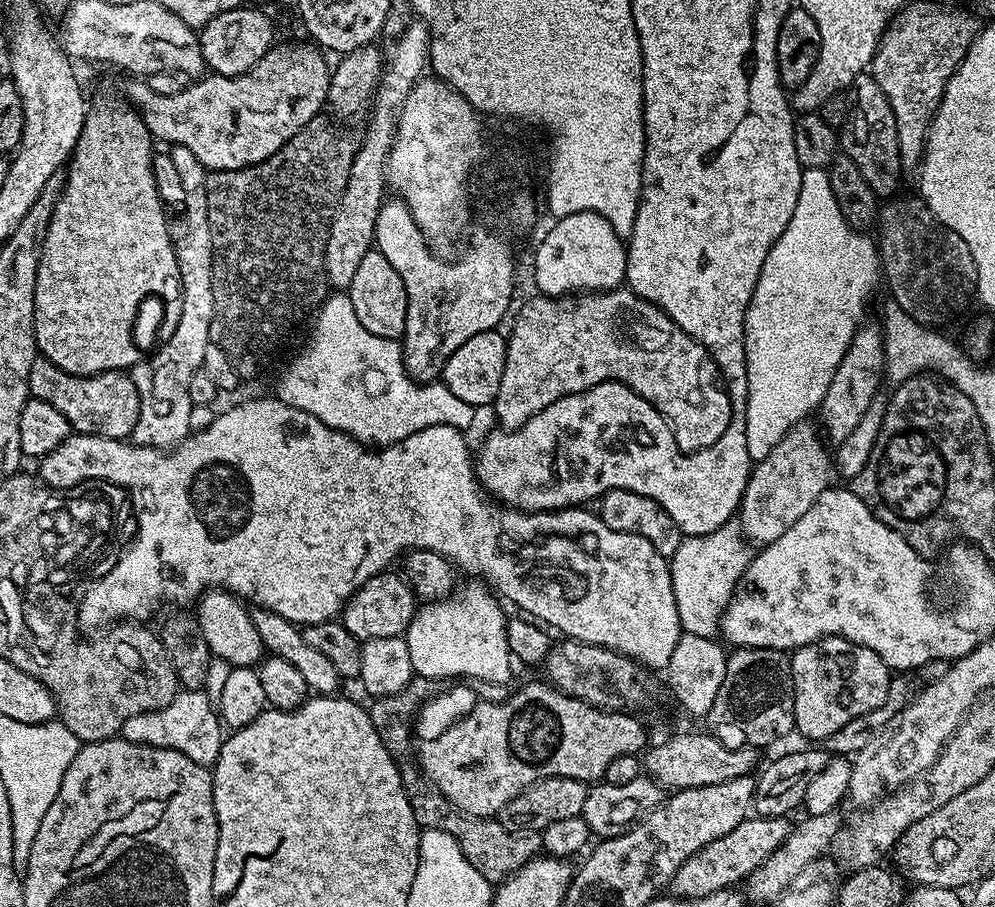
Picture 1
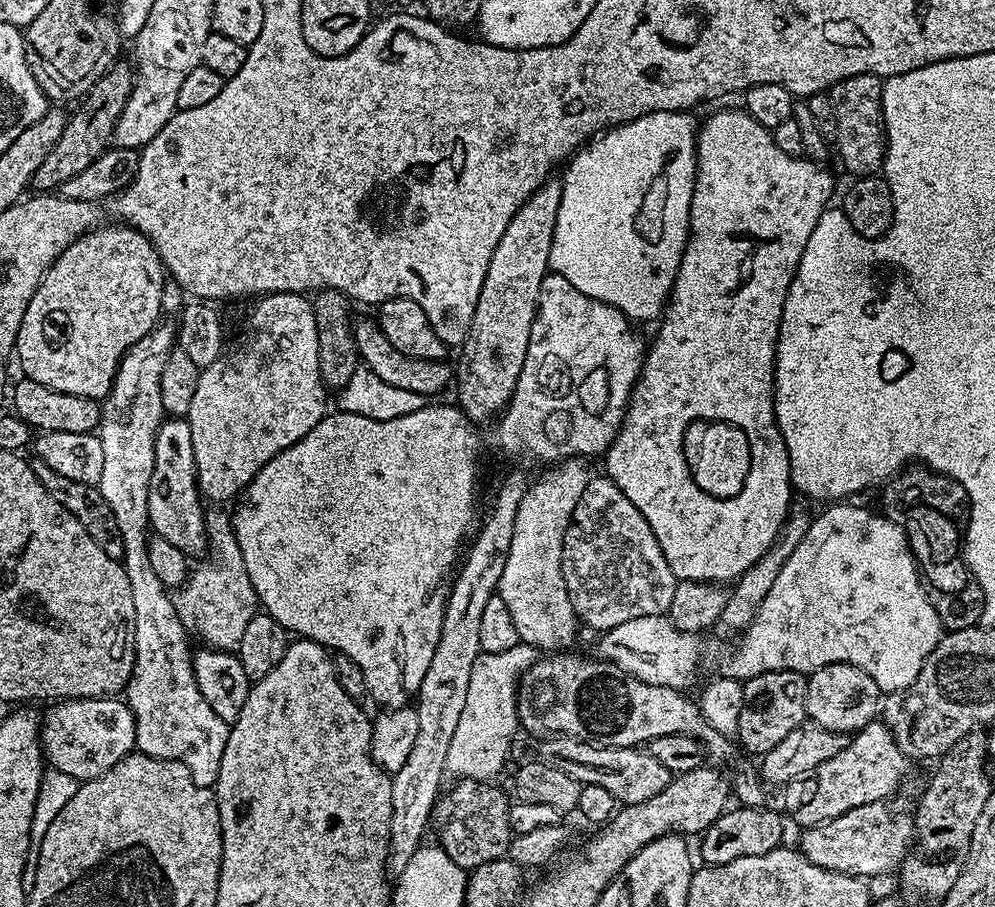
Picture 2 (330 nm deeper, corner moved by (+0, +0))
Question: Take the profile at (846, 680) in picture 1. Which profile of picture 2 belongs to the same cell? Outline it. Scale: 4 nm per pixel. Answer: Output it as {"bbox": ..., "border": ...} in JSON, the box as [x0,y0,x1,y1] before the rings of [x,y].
{"bbox":[806,664,882,734],"border":[[[853,664],[822,666],[808,676],[806,690],[806,716],[809,721],[826,730],[855,734],[877,719],[882,708],[882,693],[879,686]]]}

